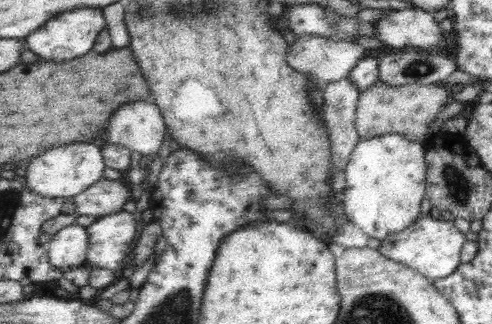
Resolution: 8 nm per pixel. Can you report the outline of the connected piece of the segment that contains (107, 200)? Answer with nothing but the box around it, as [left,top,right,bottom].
[72,177,132,218]

